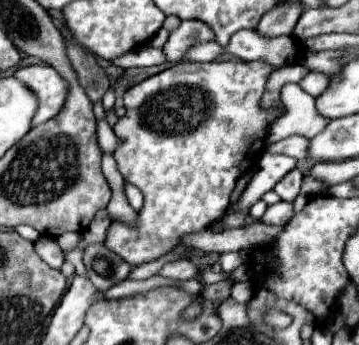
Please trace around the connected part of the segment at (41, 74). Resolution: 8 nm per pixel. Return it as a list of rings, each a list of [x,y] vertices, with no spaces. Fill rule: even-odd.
[[[32,64],[32,66],[24,66],[16,70],[18,80],[22,80],[24,84],[30,84],[30,88],[34,88],[34,92],[38,92],[38,112],[34,116],[34,124],[38,126],[50,118],[54,118],[66,98],[68,98],[68,82],[48,64]]]

